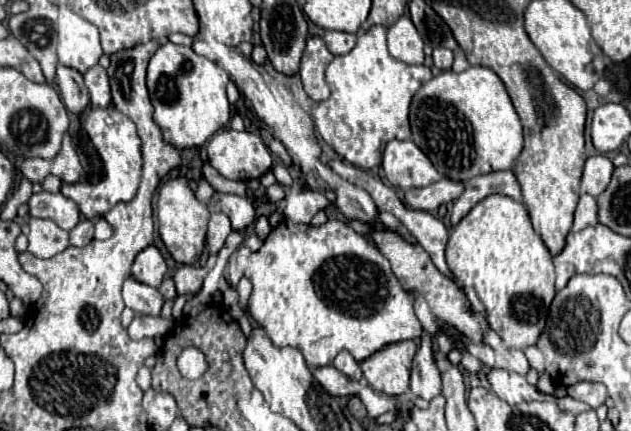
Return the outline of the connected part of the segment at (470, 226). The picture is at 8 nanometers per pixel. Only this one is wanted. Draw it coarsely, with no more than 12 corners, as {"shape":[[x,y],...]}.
{"shape":[[487,196],[447,266],[509,348],[537,344],[555,296],[525,204]]}

